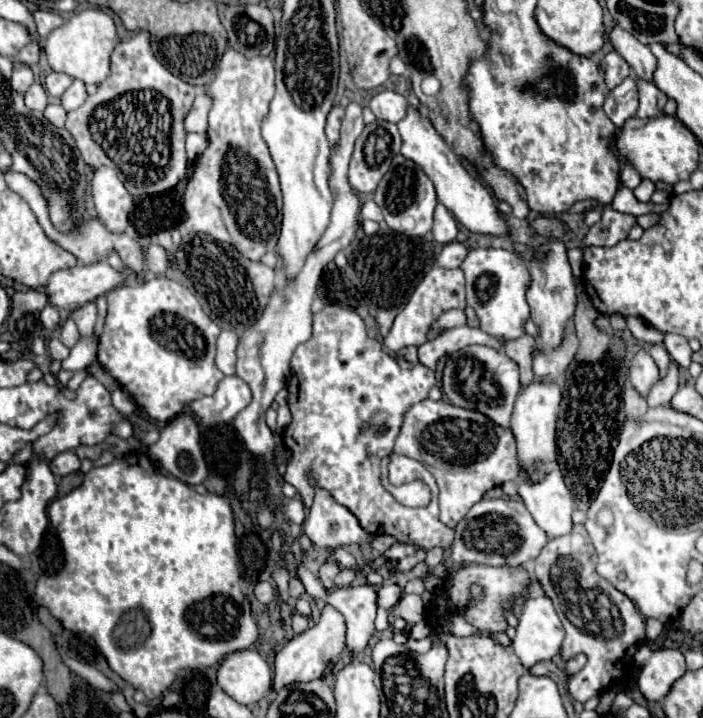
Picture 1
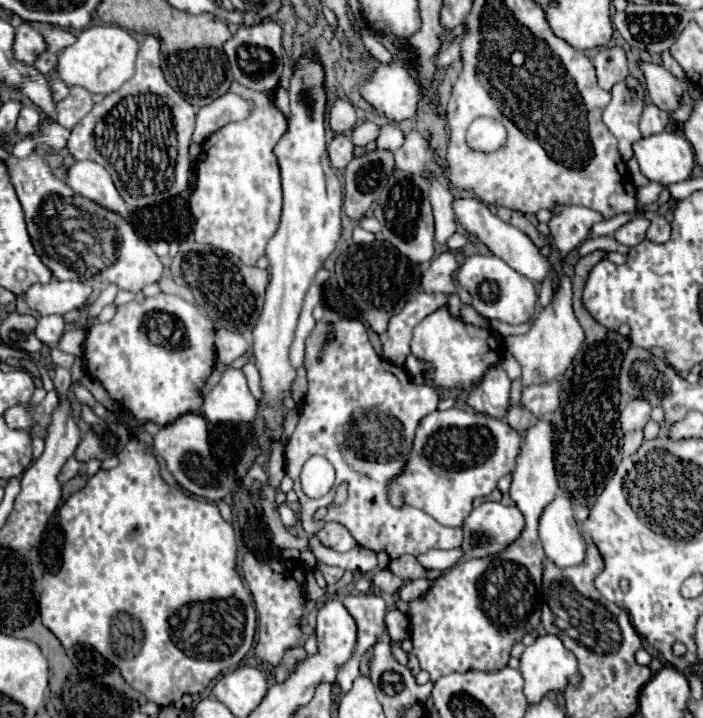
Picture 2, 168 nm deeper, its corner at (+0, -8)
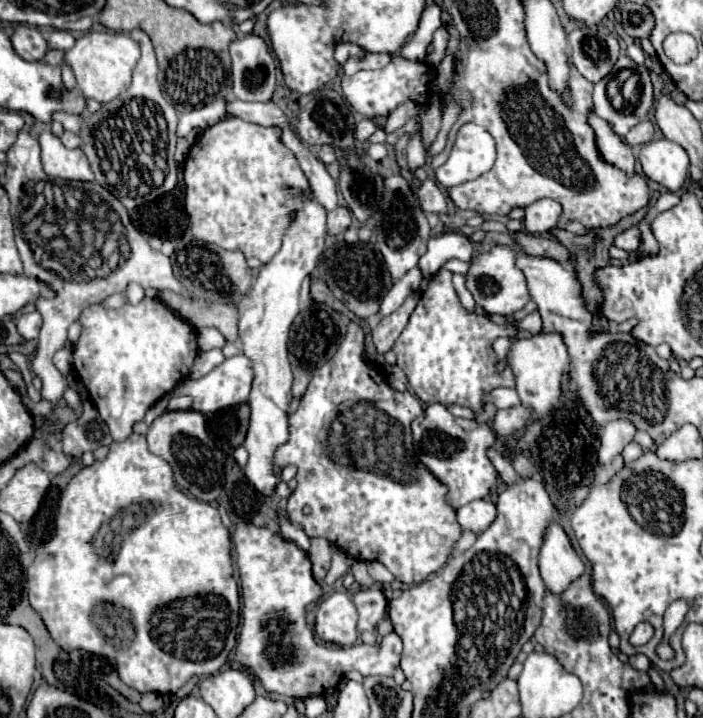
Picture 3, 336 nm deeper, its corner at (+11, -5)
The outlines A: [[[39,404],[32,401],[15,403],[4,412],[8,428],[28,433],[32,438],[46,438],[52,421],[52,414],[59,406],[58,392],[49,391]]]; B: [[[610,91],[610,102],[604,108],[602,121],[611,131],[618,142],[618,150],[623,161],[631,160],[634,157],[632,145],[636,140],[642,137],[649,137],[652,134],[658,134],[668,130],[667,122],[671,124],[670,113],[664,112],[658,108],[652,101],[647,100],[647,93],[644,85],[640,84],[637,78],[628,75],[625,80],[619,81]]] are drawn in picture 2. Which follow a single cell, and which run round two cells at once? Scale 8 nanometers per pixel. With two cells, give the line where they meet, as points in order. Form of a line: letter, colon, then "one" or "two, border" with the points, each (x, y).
A: one
B: two, border (647, 100), (642, 107), (637, 124), (642, 136)

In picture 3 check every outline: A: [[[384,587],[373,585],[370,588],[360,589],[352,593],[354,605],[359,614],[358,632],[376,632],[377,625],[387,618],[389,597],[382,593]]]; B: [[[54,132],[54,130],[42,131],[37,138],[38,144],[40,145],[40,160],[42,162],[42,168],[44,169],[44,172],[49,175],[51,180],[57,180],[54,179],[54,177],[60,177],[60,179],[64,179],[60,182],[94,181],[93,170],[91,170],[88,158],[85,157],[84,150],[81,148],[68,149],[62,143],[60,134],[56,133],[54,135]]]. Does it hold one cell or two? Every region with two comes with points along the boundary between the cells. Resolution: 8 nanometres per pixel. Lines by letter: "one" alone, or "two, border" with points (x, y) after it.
A: one
B: one

